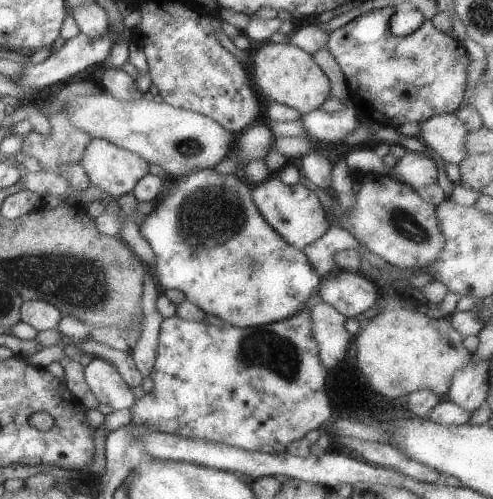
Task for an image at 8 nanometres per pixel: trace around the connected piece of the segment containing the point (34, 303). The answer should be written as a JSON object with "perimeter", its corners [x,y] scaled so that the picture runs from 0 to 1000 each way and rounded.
{"perimeter":[[[49,601],[39,621],[39,641],[57,647],[75,665],[114,659],[126,633],[114,615],[85,601]]]}

